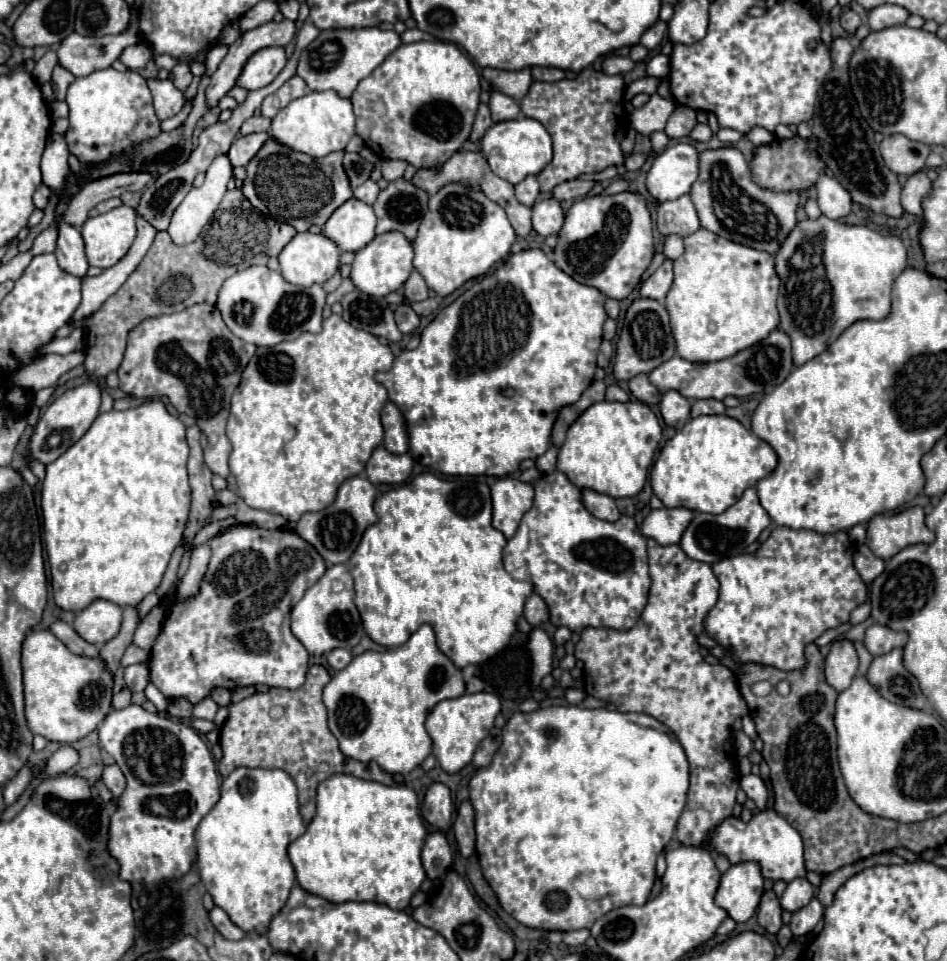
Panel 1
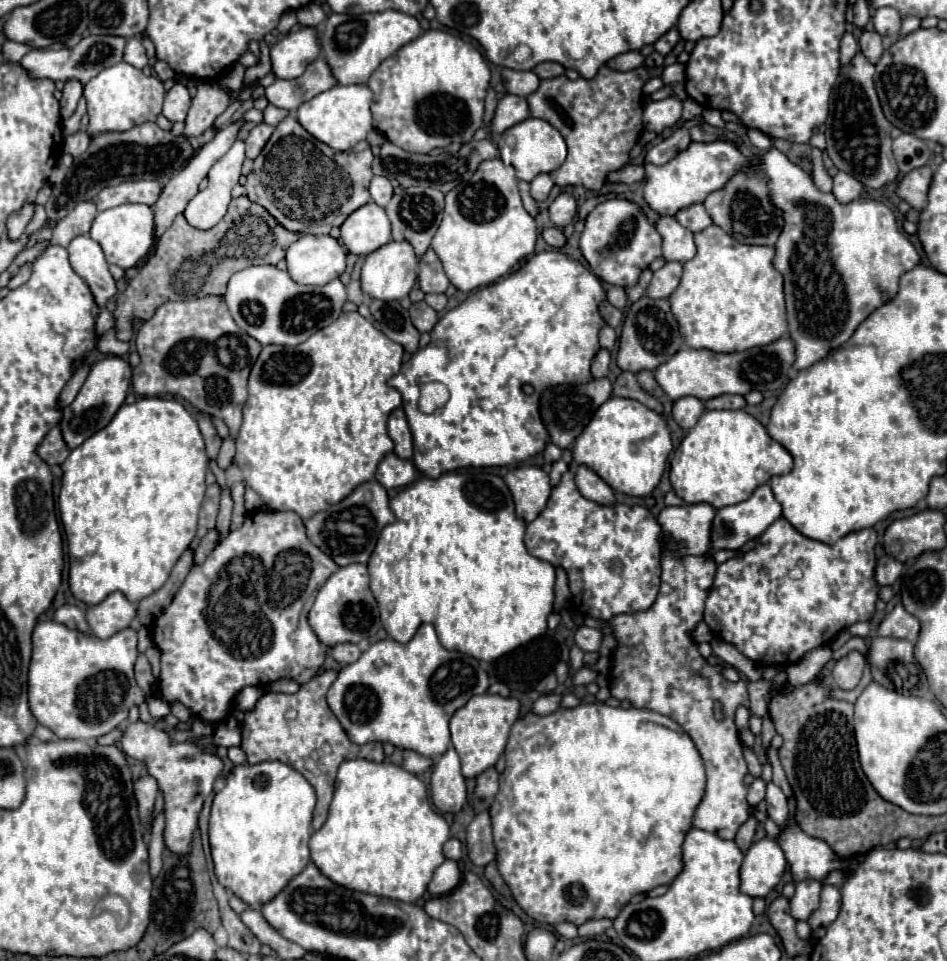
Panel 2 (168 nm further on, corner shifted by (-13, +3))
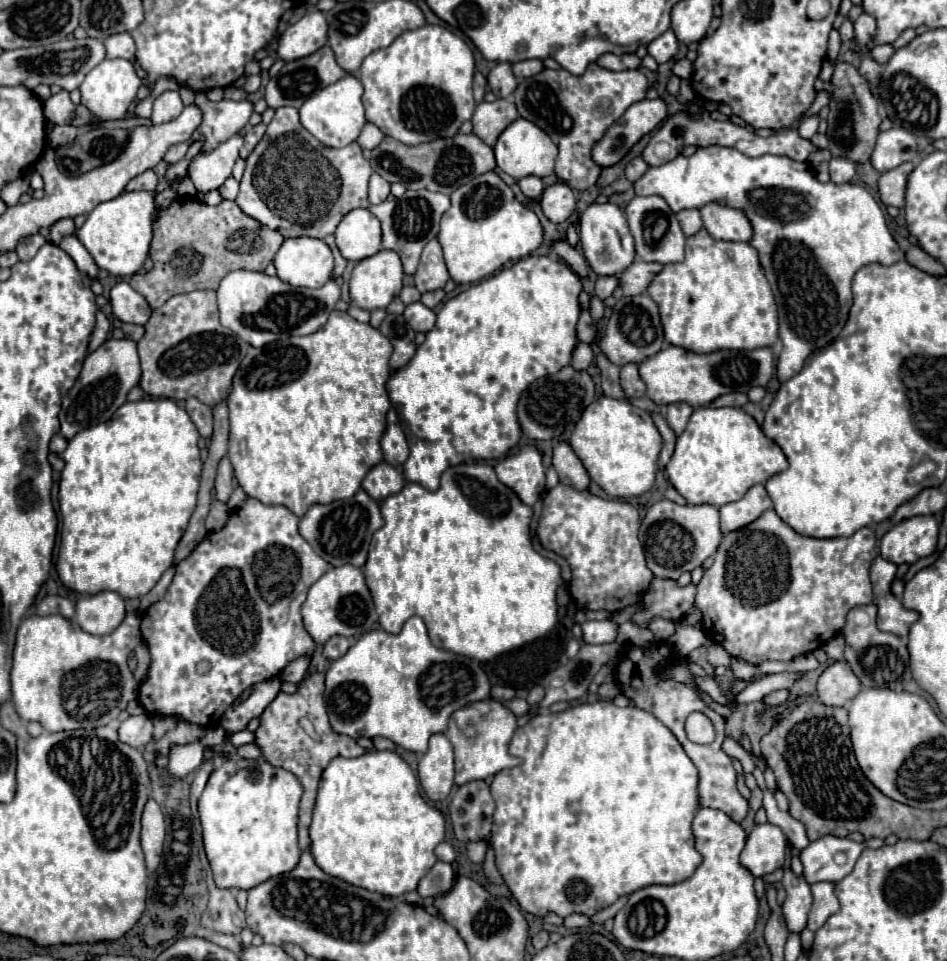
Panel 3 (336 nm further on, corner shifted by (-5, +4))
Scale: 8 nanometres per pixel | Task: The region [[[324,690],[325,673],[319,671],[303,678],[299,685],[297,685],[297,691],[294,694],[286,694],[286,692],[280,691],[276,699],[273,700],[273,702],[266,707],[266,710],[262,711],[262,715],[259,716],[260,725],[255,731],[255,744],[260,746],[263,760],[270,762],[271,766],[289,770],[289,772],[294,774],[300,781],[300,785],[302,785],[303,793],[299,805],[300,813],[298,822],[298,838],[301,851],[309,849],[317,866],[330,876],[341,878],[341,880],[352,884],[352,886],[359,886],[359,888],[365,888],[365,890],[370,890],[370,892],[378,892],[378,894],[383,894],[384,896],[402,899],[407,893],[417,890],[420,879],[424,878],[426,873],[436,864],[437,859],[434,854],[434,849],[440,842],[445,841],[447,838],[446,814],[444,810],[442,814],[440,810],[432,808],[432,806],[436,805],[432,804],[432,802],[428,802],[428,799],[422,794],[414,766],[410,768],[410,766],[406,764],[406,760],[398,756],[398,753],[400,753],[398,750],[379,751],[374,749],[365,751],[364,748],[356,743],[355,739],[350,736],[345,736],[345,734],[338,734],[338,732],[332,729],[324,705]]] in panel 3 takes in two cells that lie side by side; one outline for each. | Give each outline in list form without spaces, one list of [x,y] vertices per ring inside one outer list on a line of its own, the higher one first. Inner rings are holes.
[[[319,671],[303,678],[299,685],[297,685],[297,691],[294,694],[286,694],[286,692],[280,691],[280,694],[276,696],[276,699],[266,707],[266,710],[262,711],[262,715],[259,716],[259,728],[255,731],[255,744],[260,746],[263,760],[270,762],[271,766],[289,770],[289,772],[294,774],[294,776],[300,781],[300,785],[302,785],[303,793],[299,805],[300,813],[298,822],[298,838],[301,851],[311,848],[309,826],[312,821],[312,813],[319,782],[325,768],[327,768],[330,761],[334,758],[357,757],[365,754],[365,749],[360,747],[355,739],[350,736],[345,736],[345,734],[338,734],[338,732],[332,729],[324,705],[324,690],[325,673]]]
[[[370,750],[365,751],[365,754],[357,757],[337,757],[330,761],[327,768],[325,768],[324,773],[319,782],[319,787],[317,790],[317,796],[314,803],[312,821],[309,826],[309,835],[311,838],[311,851],[317,866],[326,874],[334,876],[336,878],[341,878],[344,882],[352,884],[352,886],[359,886],[359,888],[365,888],[365,890],[370,890],[370,892],[378,892],[378,894],[383,894],[388,897],[397,897],[402,899],[404,895],[409,892],[417,890],[420,879],[426,876],[426,873],[432,869],[432,866],[436,864],[436,856],[434,854],[434,849],[440,842],[446,840],[447,827],[445,817],[446,814],[443,810],[436,810],[432,806],[432,802],[428,802],[422,794],[422,789],[419,785],[419,779],[417,779],[416,770],[414,766],[410,768],[406,764],[404,758],[398,756],[398,750]]]

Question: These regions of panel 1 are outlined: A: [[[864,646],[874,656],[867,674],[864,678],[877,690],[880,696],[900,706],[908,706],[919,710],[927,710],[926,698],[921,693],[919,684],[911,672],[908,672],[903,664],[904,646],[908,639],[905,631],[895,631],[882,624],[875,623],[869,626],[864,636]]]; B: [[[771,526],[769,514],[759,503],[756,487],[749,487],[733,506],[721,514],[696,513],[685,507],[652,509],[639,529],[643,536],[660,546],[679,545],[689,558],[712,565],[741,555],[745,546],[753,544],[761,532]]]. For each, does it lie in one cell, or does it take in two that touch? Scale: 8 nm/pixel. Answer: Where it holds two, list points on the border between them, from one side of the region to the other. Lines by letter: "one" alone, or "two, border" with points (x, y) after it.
A: two, border (903, 649), (900, 646), (893, 647), (874, 657)
B: two, border (695, 512), (682, 533), (679, 544)

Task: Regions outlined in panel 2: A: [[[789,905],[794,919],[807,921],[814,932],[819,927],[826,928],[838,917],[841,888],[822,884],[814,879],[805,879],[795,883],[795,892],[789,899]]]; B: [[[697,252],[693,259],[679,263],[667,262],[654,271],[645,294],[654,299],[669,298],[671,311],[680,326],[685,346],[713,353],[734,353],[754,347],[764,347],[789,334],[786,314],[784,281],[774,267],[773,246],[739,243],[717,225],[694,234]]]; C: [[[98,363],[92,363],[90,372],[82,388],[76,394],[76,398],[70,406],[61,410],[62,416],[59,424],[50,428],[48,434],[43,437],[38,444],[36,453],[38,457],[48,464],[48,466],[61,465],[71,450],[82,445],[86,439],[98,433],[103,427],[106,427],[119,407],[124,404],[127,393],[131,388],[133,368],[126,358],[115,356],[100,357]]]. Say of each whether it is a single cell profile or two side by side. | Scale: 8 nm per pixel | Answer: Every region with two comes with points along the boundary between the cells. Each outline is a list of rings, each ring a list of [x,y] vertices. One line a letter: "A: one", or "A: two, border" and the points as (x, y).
A: two, border (823, 884), (821, 886), (819, 903), (807, 920)
B: two, border (683, 264), (681, 279), (669, 295), (669, 298)
C: two, border (58, 425), (63, 441), (71, 449)

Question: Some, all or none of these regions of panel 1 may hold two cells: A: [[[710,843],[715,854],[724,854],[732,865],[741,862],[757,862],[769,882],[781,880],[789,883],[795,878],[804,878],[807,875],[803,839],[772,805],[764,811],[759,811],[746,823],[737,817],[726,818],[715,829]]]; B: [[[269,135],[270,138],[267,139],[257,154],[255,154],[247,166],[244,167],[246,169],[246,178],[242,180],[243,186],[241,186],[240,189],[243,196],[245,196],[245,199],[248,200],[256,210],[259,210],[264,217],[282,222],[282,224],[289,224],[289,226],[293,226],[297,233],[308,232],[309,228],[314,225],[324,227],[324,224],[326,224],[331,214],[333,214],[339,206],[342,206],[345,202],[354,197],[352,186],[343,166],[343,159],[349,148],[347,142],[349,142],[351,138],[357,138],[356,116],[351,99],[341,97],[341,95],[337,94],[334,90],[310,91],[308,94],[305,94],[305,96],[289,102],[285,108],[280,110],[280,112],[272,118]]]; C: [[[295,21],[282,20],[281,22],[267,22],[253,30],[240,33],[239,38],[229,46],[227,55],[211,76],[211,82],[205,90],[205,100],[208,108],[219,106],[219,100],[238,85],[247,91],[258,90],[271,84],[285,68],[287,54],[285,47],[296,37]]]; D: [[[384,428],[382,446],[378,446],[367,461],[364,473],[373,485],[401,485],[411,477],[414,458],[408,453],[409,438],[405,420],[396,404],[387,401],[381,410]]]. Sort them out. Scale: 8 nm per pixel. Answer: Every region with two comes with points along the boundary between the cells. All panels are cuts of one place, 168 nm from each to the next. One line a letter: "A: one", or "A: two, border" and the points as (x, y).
A: one
B: two, border (270, 137), (283, 142), (293, 150), (314, 157), (331, 151), (347, 150)
C: two, border (284, 47), (282, 45), (270, 45), (259, 49), (244, 64), (235, 82), (236, 84)
D: two, border (382, 446), (391, 453), (407, 453)

